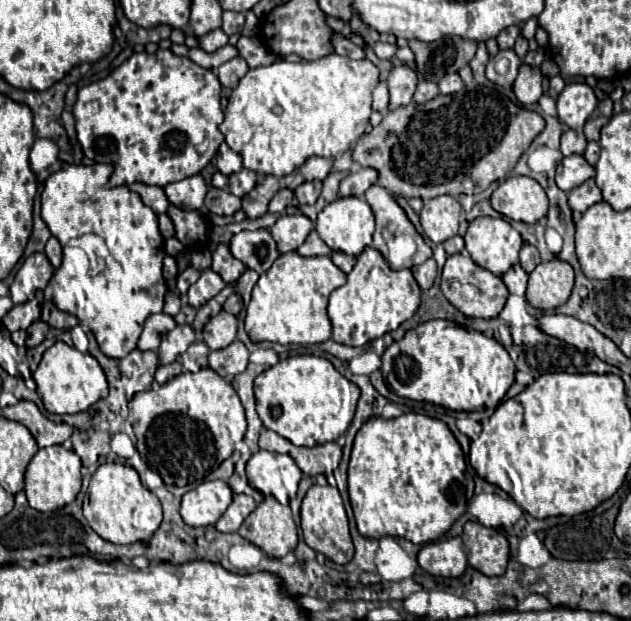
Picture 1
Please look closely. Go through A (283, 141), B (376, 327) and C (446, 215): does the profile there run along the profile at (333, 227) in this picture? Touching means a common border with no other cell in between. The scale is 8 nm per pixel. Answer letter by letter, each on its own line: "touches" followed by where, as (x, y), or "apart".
A: apart
B: touches (363, 250)
C: apart

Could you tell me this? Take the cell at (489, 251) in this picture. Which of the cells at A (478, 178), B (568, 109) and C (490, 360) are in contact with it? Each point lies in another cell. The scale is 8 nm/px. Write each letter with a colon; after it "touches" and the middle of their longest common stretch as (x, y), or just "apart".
A: apart
B: apart
C: apart

